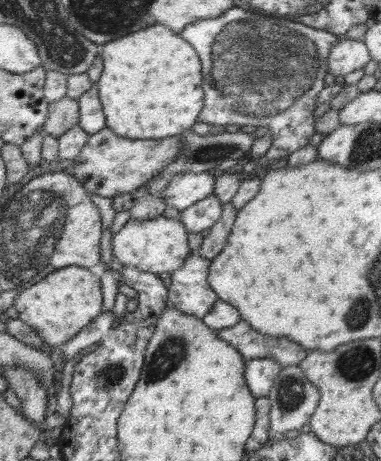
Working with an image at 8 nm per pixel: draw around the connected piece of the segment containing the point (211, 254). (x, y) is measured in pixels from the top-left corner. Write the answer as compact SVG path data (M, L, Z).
M231 202L223 204L222 216L210 227L209 234L204 236L201 248L197 250L199 254L207 259L213 259L225 246L227 238L236 220L237 211L233 209Z

